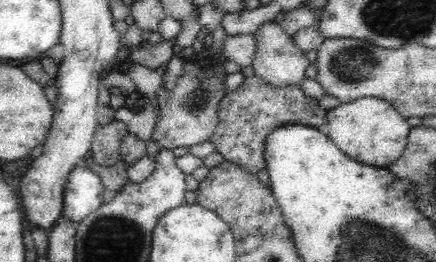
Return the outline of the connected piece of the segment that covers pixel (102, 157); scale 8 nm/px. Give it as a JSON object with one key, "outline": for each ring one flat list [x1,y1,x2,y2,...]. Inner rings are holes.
{"outline":[[118,119,105,126,98,125,90,150,94,161,100,166,110,167,120,160,119,149,127,132,128,126]]}

